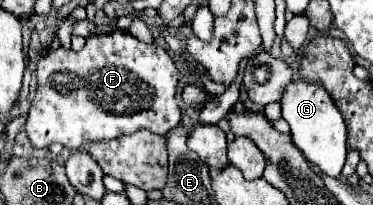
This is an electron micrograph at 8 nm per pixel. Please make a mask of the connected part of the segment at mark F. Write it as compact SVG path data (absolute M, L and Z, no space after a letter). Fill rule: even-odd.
M126 30L92 34L80 52L52 50L38 62L38 88L26 120L26 134L34 148L60 142L68 150L84 142L112 140L138 128L166 136L180 124L182 112L176 102L178 68L170 54L134 38Z

